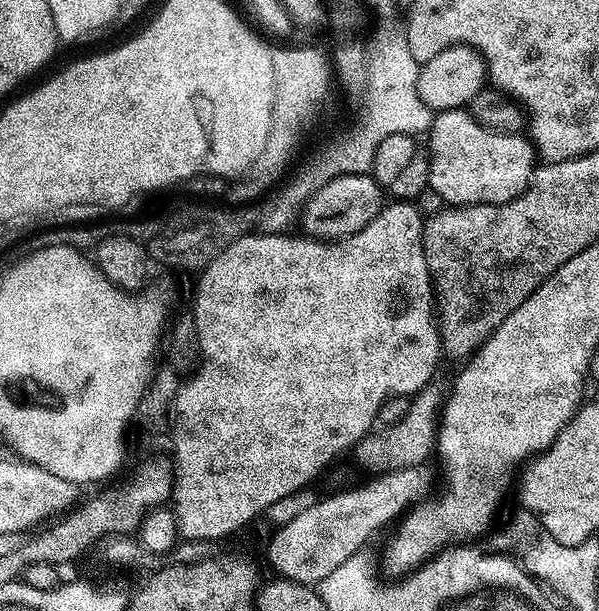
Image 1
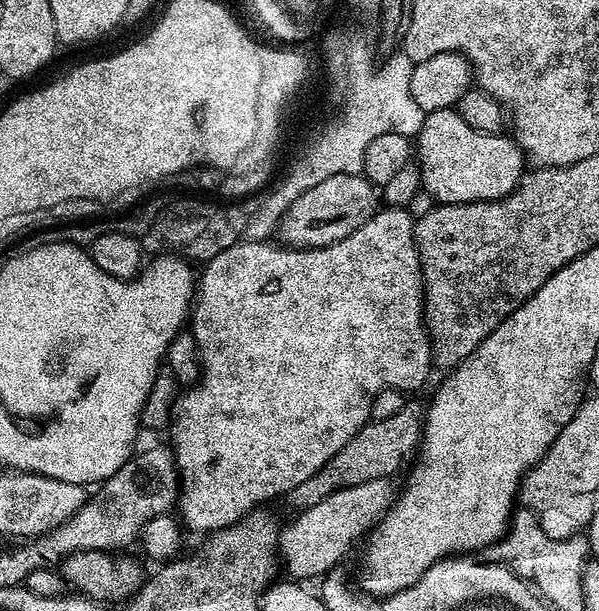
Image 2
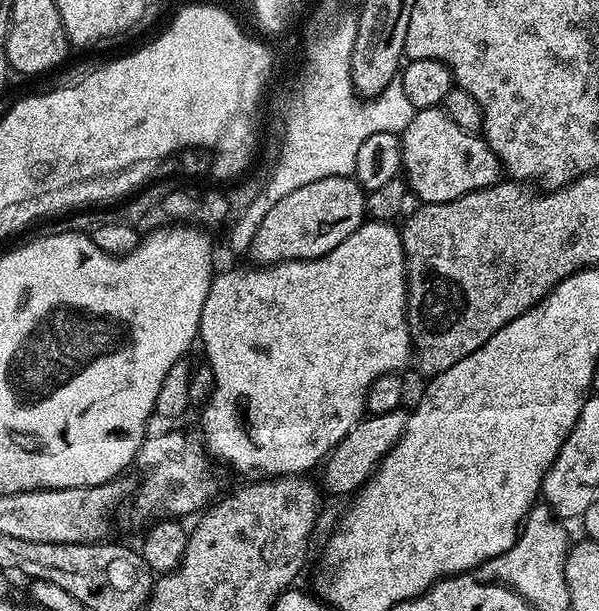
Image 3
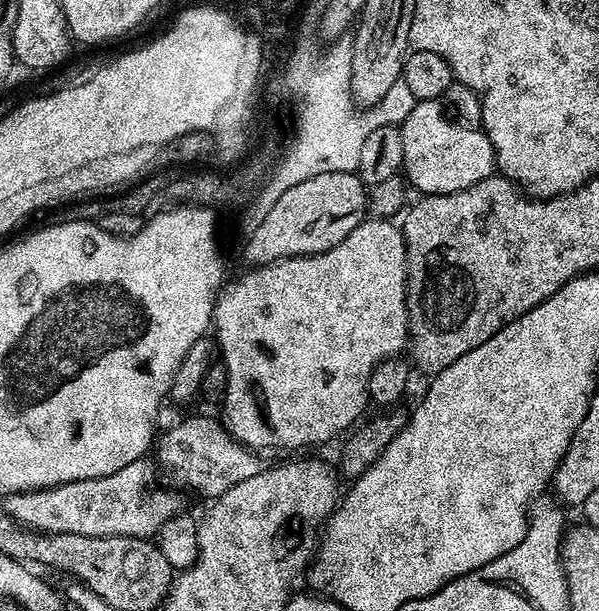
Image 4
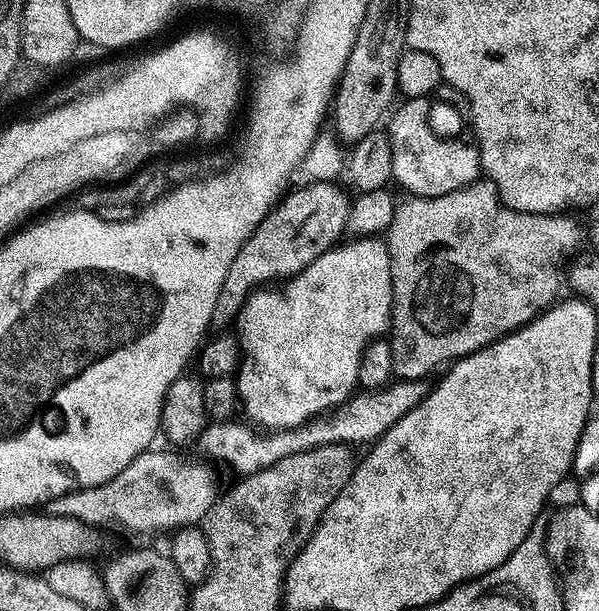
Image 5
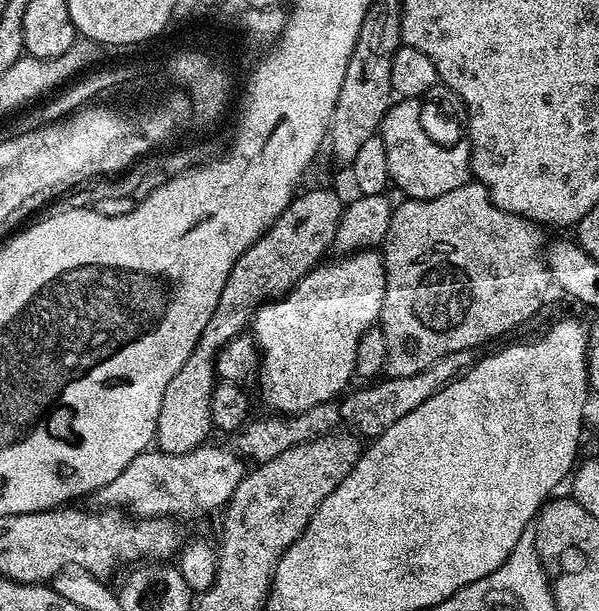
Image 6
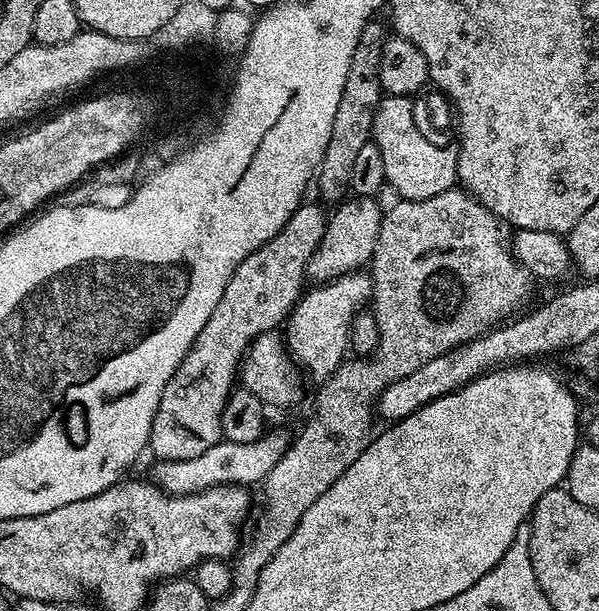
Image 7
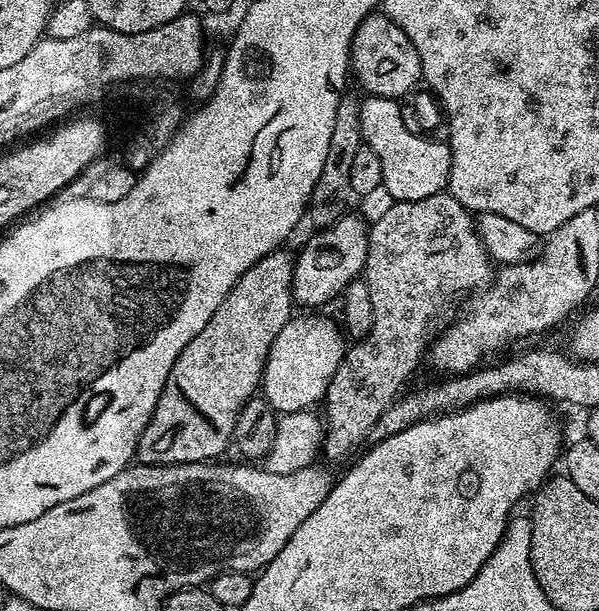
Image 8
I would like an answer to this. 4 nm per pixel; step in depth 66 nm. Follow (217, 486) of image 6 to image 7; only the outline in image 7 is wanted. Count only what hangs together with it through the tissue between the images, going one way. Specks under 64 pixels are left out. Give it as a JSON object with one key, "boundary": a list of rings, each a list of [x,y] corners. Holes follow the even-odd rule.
{"boundary":[[[269,431],[253,444],[235,444],[228,440],[214,445],[206,454],[189,460],[161,460],[155,466],[151,479],[165,490],[176,494],[201,492],[203,488],[213,488],[215,484],[259,485],[268,472],[278,463],[290,445],[289,438],[280,432]]]}

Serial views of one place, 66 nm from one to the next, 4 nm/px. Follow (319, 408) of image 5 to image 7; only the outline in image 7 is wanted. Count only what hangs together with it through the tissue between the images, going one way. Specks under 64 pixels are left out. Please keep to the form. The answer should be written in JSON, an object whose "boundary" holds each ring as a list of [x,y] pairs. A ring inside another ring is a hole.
{"boundary":[[[367,271],[346,273],[337,280],[312,286],[301,295],[286,321],[286,347],[291,358],[305,373],[323,382],[336,373],[349,351],[352,320],[372,298],[372,277]]]}

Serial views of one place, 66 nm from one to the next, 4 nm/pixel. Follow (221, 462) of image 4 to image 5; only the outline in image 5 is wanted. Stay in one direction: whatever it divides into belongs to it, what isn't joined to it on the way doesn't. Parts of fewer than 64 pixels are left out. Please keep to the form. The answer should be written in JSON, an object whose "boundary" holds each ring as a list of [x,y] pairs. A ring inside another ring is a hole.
{"boundary":[[[393,381],[387,388],[377,391],[360,392],[331,413],[316,416],[305,424],[290,429],[281,429],[272,433],[257,432],[249,425],[242,425],[234,420],[211,421],[197,436],[199,450],[218,462],[226,462],[230,467],[245,476],[265,469],[281,461],[282,458],[294,457],[306,450],[320,448],[330,444],[375,443],[390,426],[398,422],[422,400],[428,393],[423,381]]]}

